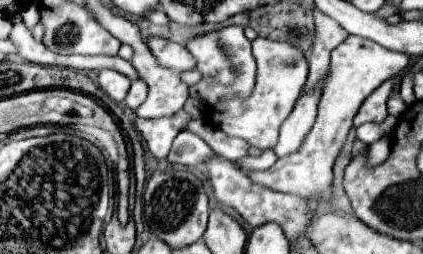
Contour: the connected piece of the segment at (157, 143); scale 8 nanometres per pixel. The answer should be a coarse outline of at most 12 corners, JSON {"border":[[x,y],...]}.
{"border":[[135,118],[135,128],[155,158],[167,158],[171,142],[192,118]]}

